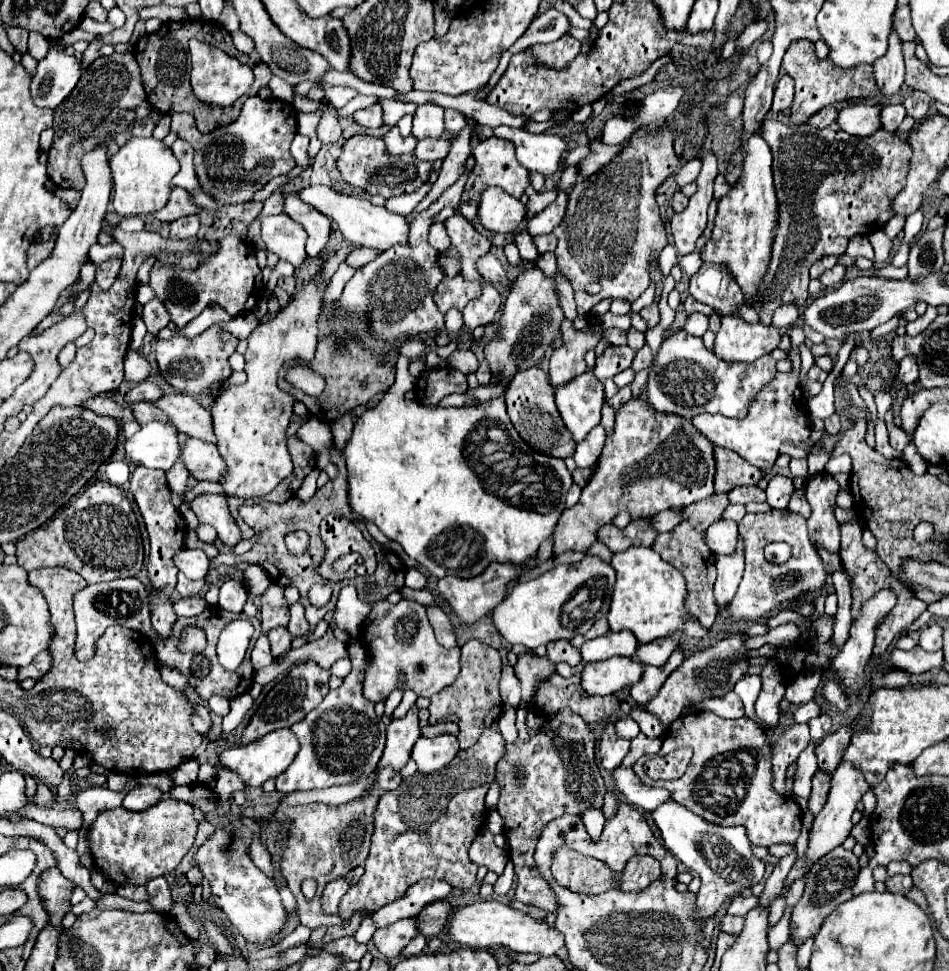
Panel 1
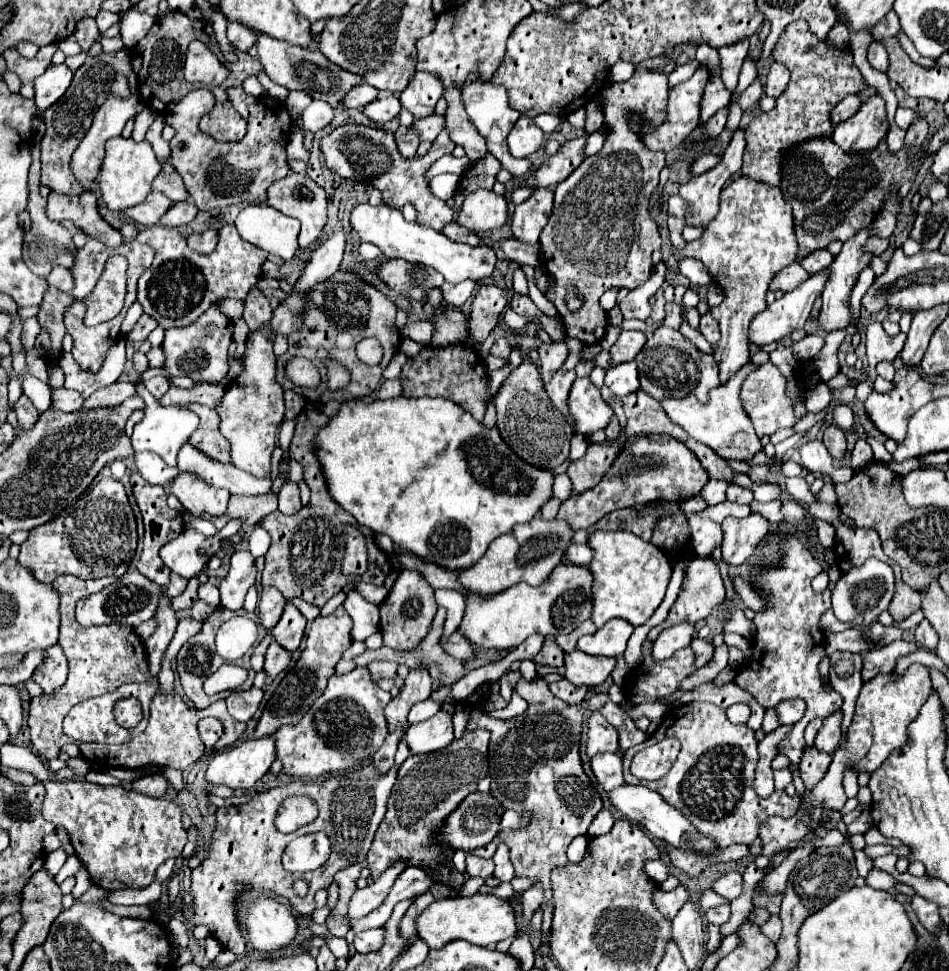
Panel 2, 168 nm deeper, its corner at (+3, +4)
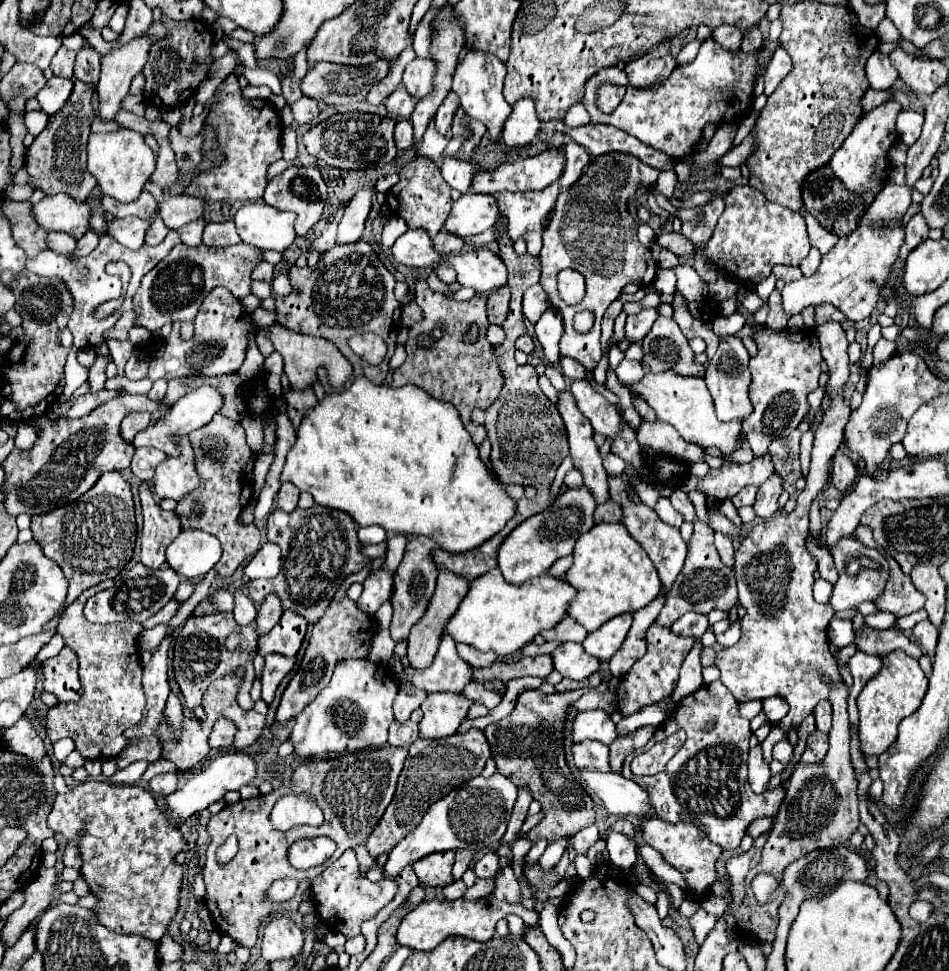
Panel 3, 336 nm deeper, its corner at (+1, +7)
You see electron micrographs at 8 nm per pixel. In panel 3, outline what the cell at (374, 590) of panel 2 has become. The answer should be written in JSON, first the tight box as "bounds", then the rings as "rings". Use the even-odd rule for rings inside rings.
{"bounds":[386,535,408,573],"rings":[[[394,535],[388,539],[388,553],[386,553],[386,567],[390,569],[390,573],[396,571],[402,555],[404,555],[404,547],[408,543],[408,537],[406,535]]]}

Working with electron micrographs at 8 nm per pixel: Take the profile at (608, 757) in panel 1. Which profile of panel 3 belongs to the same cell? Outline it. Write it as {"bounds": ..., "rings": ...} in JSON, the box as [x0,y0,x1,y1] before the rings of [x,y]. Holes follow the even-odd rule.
{"bounds":[572,711,616,745],"rings":[[[584,711],[578,713],[572,723],[572,741],[594,739],[604,745],[610,745],[616,739],[616,725],[610,715],[604,711]]]}

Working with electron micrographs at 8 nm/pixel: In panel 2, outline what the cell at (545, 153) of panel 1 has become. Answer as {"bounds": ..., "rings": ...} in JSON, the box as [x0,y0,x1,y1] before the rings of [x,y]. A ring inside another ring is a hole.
{"bounds":[508,116,544,158],"rings":[[[522,116],[508,134],[508,148],[514,158],[528,158],[544,144],[544,132],[532,124],[532,118]]]}

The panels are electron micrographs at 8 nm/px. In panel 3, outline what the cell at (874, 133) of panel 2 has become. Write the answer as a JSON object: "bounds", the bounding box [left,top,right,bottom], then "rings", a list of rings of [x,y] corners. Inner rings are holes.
{"bounds":[830,101,902,221],"rings":[[[890,101],[890,103],[884,103],[884,105],[864,113],[862,119],[858,121],[858,125],[854,127],[854,131],[850,133],[850,137],[844,141],[844,145],[836,151],[836,155],[830,161],[830,167],[832,167],[834,175],[842,181],[842,185],[848,191],[856,193],[864,203],[864,211],[858,215],[858,221],[862,219],[866,209],[872,205],[876,193],[880,193],[880,189],[884,187],[882,177],[872,177],[872,175],[876,175],[882,159],[888,161],[888,151],[894,145],[894,141],[898,141],[896,115],[900,111],[902,111],[902,105],[898,101]]]}

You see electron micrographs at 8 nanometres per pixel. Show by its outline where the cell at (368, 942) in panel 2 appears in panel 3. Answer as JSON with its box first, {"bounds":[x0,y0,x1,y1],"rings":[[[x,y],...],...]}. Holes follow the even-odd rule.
{"bounds":[344,935,366,955],"rings":[[[356,935],[356,937],[352,937],[352,939],[348,939],[348,941],[346,941],[344,951],[346,951],[348,955],[358,955],[358,953],[364,949],[364,945],[366,945],[364,937],[362,937],[362,935]]]}

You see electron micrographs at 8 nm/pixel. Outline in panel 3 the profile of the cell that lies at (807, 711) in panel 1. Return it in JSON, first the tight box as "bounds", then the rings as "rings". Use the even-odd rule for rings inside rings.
{"bounds":[762,697,788,723],"rings":[[[766,697],[762,699],[762,709],[766,717],[774,723],[774,721],[780,721],[788,713],[788,703],[782,697]]]}

